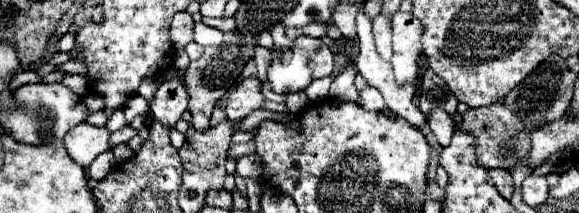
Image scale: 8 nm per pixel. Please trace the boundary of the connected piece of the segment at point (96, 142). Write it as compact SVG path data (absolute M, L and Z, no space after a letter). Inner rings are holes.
M78 124L66 134L64 146L66 146L70 158L86 168L98 154L110 150L108 136L110 136L110 132L106 128Z

